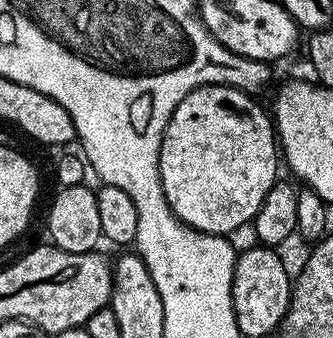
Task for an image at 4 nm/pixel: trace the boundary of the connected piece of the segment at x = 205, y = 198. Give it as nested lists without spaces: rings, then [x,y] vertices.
[[[207,84],[194,89],[174,110],[160,143],[160,177],[170,210],[186,226],[211,236],[231,237],[240,227],[251,225],[270,186],[278,183],[278,137],[274,120],[241,88]]]

